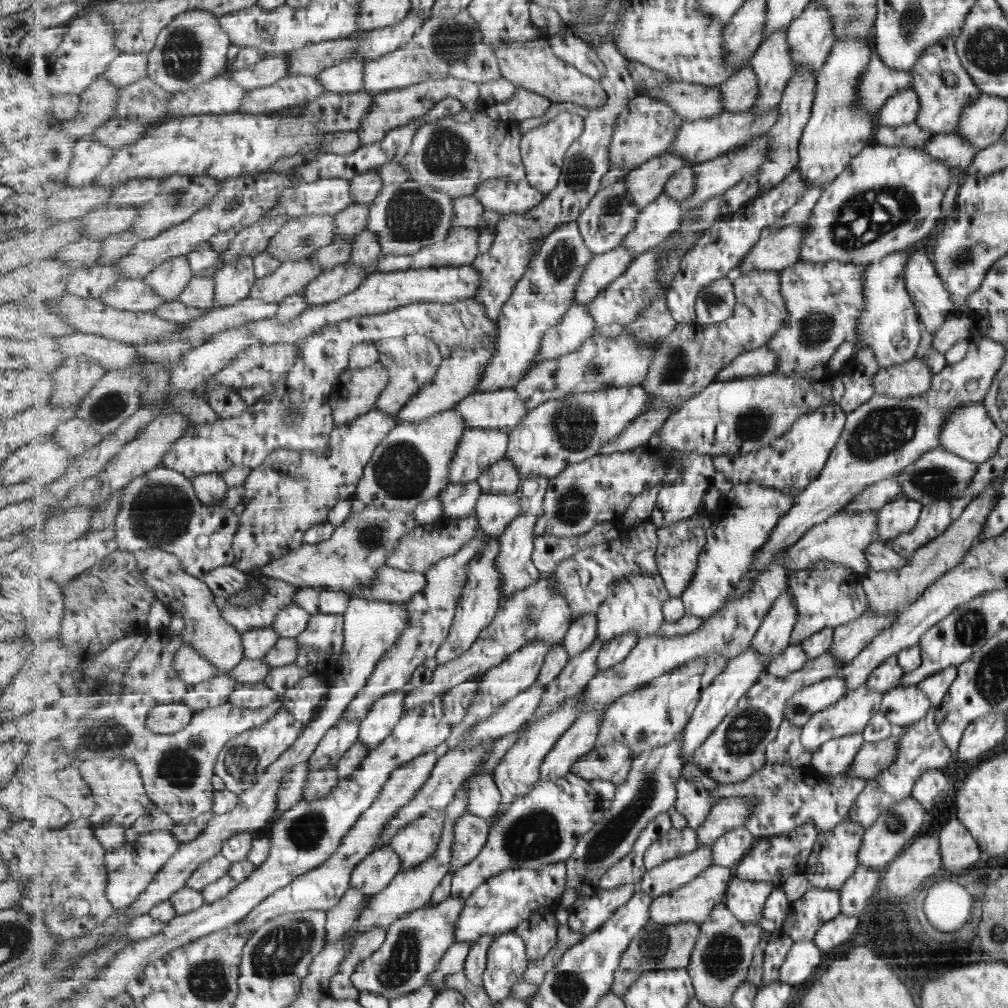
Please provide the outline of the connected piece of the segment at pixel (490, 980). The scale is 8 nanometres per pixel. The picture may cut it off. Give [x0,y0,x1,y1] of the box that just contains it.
[484,934,530,1002]

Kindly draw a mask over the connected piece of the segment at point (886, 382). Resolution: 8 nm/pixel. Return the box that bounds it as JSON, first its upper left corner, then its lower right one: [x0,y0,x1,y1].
[874,354,931,400]

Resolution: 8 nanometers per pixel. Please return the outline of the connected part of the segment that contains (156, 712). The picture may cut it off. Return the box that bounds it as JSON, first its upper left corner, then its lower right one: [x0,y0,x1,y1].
[147,703,194,735]

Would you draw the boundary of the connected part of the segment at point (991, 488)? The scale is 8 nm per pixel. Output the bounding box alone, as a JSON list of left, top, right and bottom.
[863,475,1004,615]

